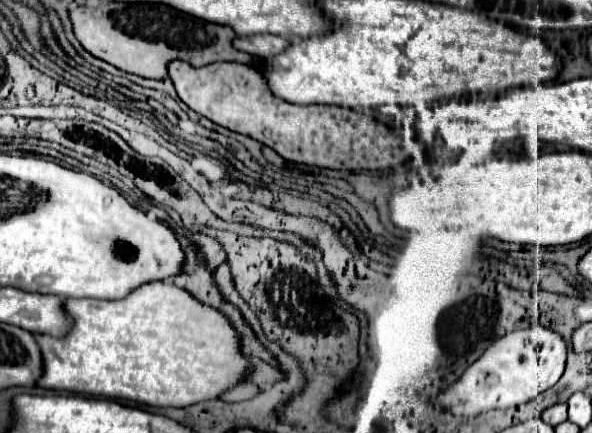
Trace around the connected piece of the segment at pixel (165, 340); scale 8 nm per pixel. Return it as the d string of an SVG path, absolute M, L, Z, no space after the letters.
M169 281L143 283L135 289L131 289L131 293L125 295L123 299L113 299L113 301L109 301L109 299L103 299L103 301L99 301L99 299L63 299L63 311L73 319L73 325L67 331L67 335L51 337L51 335L43 335L43 333L33 333L35 341L39 343L41 357L43 357L43 373L37 379L37 385L43 389L59 389L59 391L71 391L71 393L87 393L87 395L95 395L95 397L127 399L127 401L137 401L137 403L145 403L145 405L153 405L153 407L187 407L187 405L193 405L193 403L199 403L205 399L219 397L227 387L231 387L235 381L245 377L247 361L239 353L237 331L233 329L233 325L219 311L215 311L207 305L201 305L191 293L175 287Z

